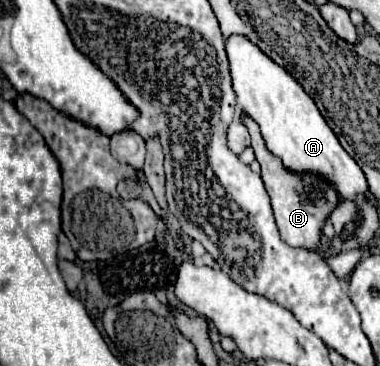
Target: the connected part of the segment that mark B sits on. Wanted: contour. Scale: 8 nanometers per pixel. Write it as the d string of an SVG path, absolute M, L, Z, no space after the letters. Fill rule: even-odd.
M242 116L242 122L246 124L246 128L252 136L252 148L256 152L256 160L262 166L262 180L264 180L266 190L270 194L276 226L280 230L282 240L294 248L304 248L304 250L316 252L326 218L340 204L336 186L332 182L328 182L326 178L322 178L320 174L286 170L286 166L282 166L282 160L278 156L270 154L270 150L266 150L266 144L262 142L262 134L258 130L258 124L250 116Z

